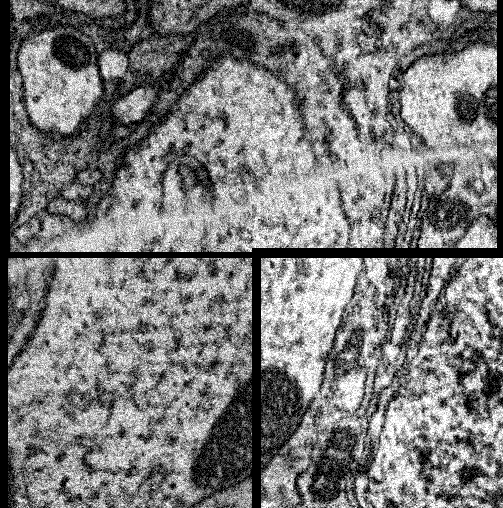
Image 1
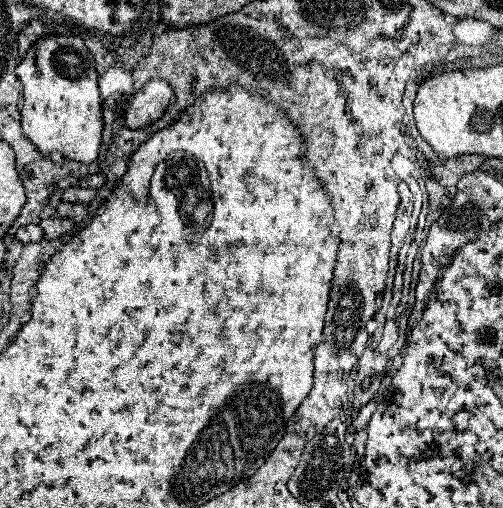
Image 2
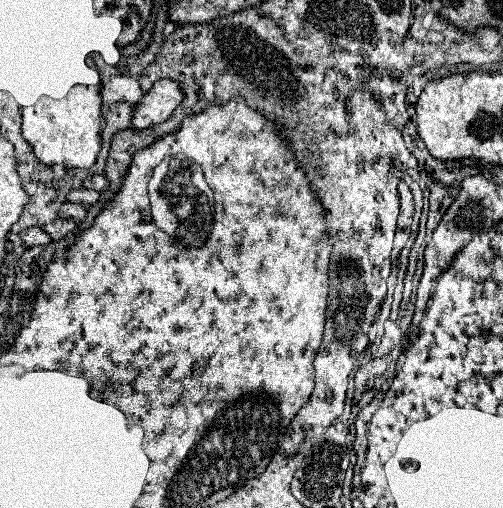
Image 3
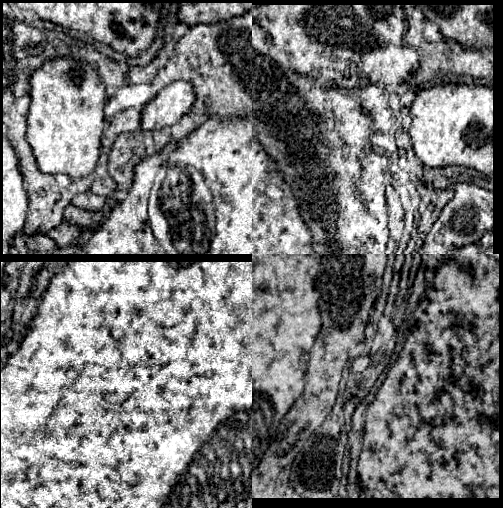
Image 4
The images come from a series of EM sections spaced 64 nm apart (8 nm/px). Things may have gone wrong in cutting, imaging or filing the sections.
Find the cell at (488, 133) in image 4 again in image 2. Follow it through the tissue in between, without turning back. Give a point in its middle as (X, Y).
(492, 111)

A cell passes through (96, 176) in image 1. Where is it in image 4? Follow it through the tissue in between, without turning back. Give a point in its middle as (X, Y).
(105, 187)

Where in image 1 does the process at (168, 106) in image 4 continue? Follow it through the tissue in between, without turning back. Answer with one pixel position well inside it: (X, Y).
(133, 108)

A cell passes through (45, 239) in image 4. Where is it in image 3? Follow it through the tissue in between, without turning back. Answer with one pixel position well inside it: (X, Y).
(34, 237)

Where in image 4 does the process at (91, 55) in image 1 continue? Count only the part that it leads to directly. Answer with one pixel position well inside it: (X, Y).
(65, 126)

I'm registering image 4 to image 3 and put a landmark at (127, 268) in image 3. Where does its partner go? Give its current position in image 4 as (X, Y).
(128, 275)

